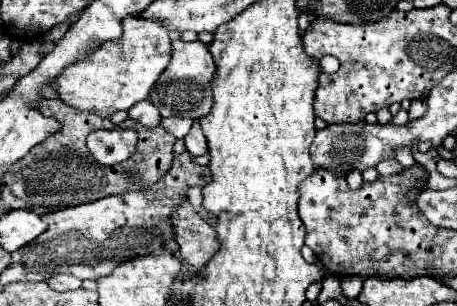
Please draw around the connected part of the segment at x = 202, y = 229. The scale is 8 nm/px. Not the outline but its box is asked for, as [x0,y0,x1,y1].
[171,197,219,269]

